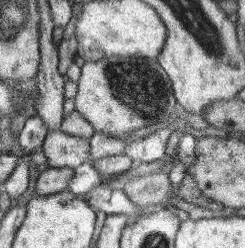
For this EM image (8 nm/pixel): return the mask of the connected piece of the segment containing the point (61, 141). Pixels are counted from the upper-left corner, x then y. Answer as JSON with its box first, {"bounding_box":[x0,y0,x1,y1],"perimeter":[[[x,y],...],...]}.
{"bounding_box":[42,130,90,168],"perimeter":[[[60,130],[48,132],[42,151],[50,168],[77,168],[90,161],[90,140],[84,140]]]}

